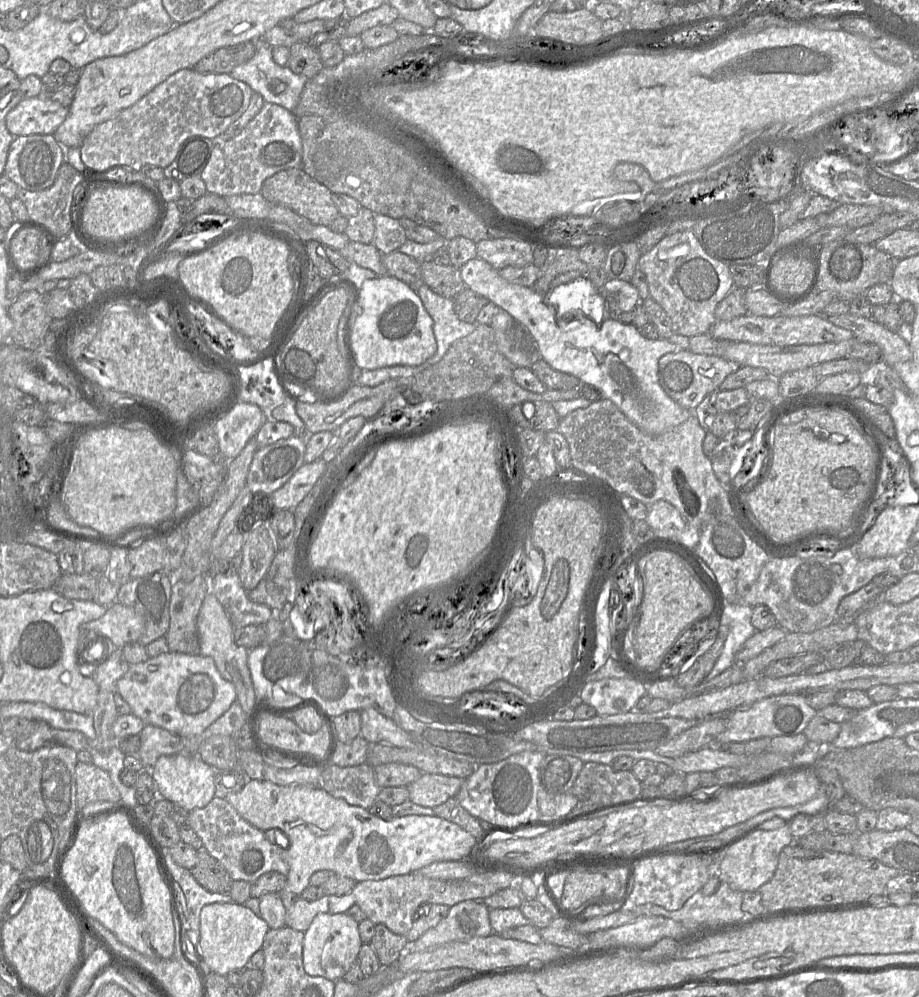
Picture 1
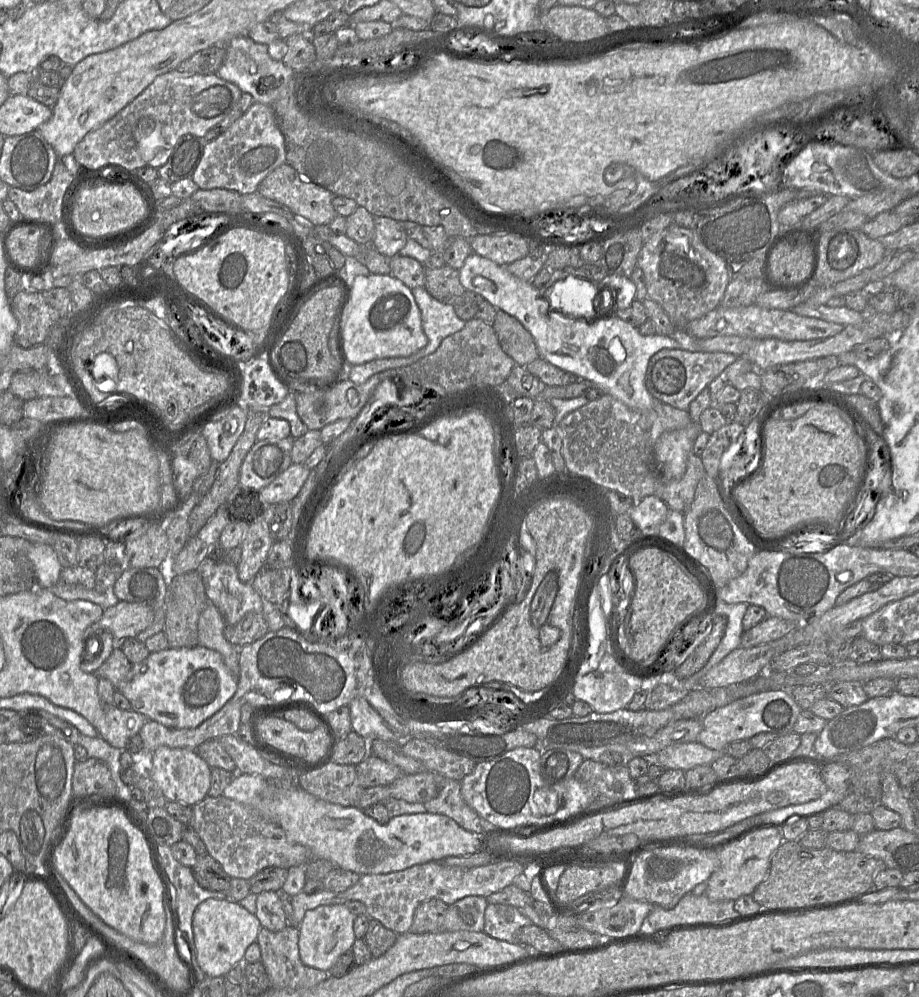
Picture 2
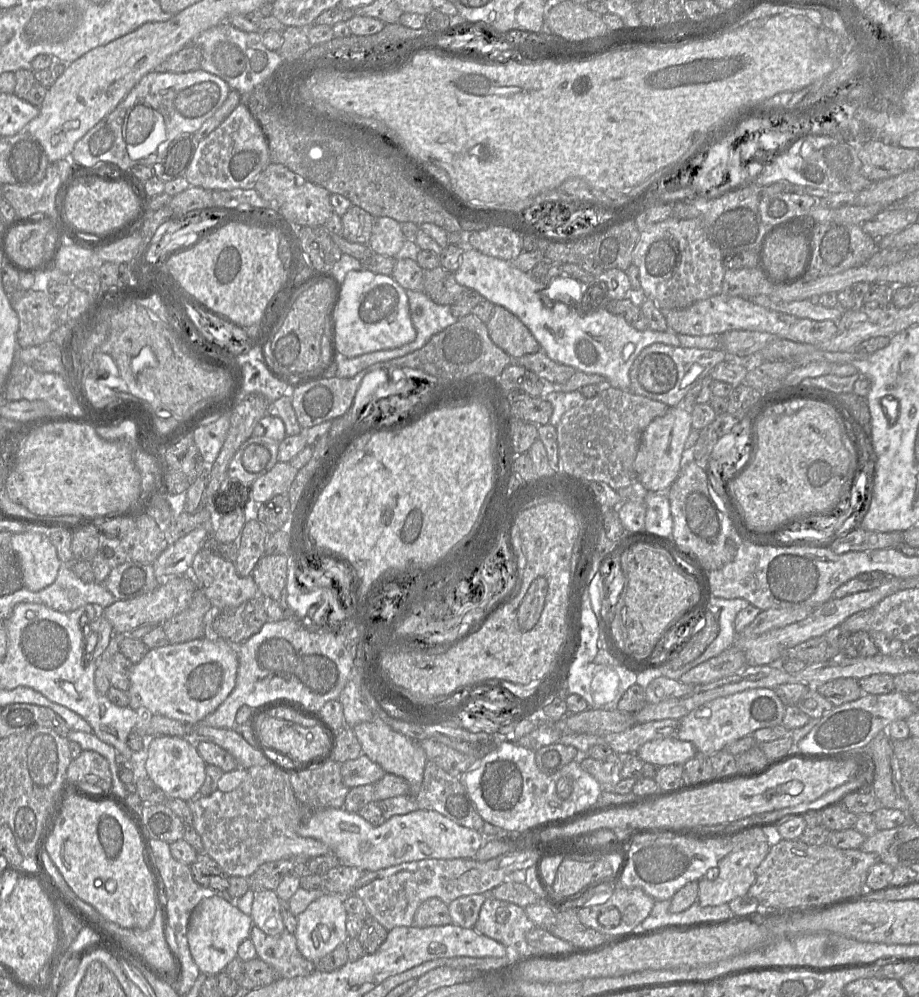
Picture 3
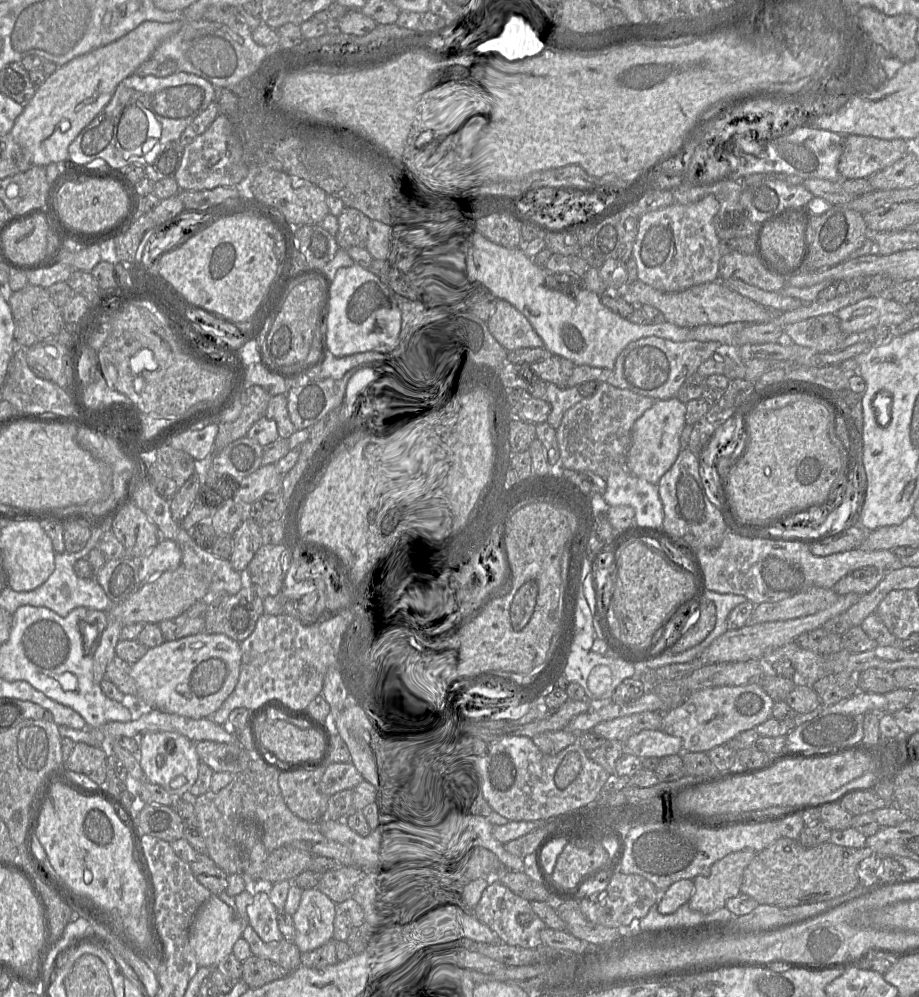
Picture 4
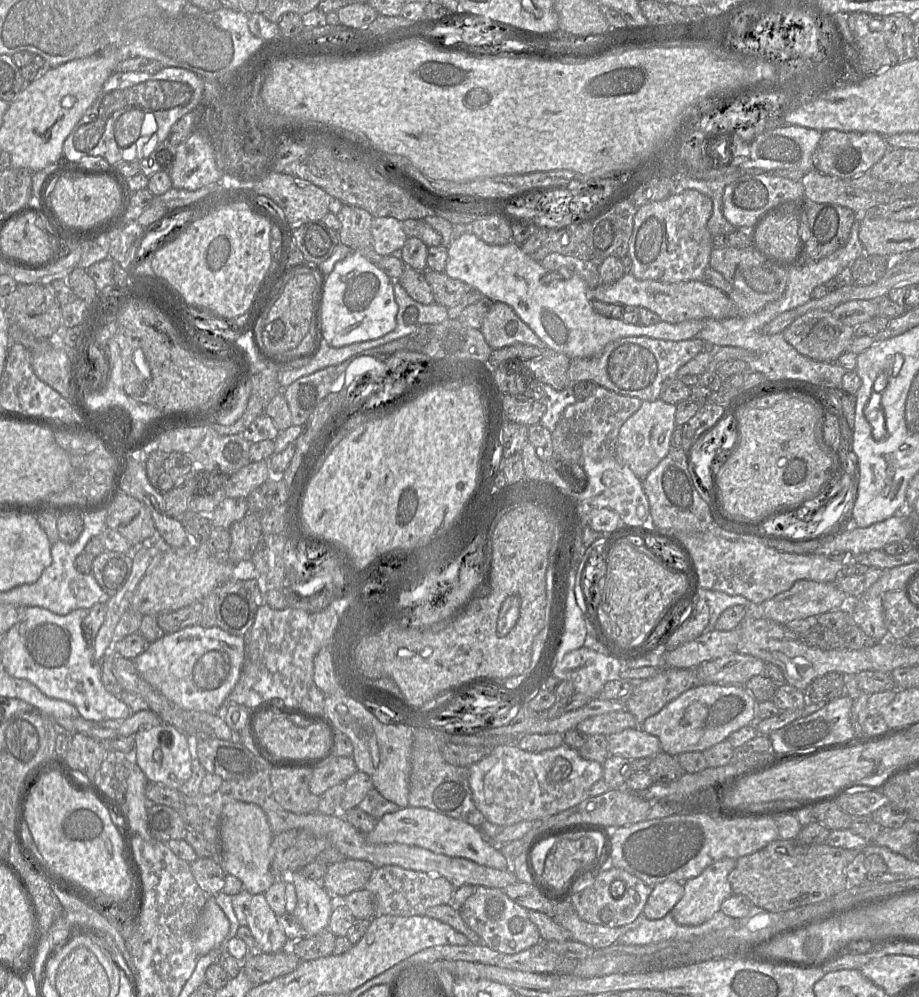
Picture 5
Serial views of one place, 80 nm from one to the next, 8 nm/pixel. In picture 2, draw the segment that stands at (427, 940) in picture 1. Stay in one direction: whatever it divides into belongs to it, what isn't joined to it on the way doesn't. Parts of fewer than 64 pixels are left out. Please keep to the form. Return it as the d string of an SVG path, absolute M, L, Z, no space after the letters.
M467 896L448 906L442 931L483 932L484 914L488 903L485 897Z

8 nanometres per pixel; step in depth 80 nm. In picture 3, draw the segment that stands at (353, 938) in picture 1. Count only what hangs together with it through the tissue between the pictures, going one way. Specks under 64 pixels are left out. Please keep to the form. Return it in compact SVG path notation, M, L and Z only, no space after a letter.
M326 892L321 897L311 902L297 918L295 938L299 952L309 961L315 962L332 952L340 944L346 943L348 934L346 931L347 911L343 905L341 895L333 895Z

